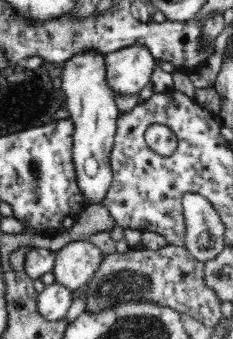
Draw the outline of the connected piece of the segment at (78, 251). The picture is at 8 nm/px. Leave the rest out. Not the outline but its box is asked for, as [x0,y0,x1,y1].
[51,240,104,292]

